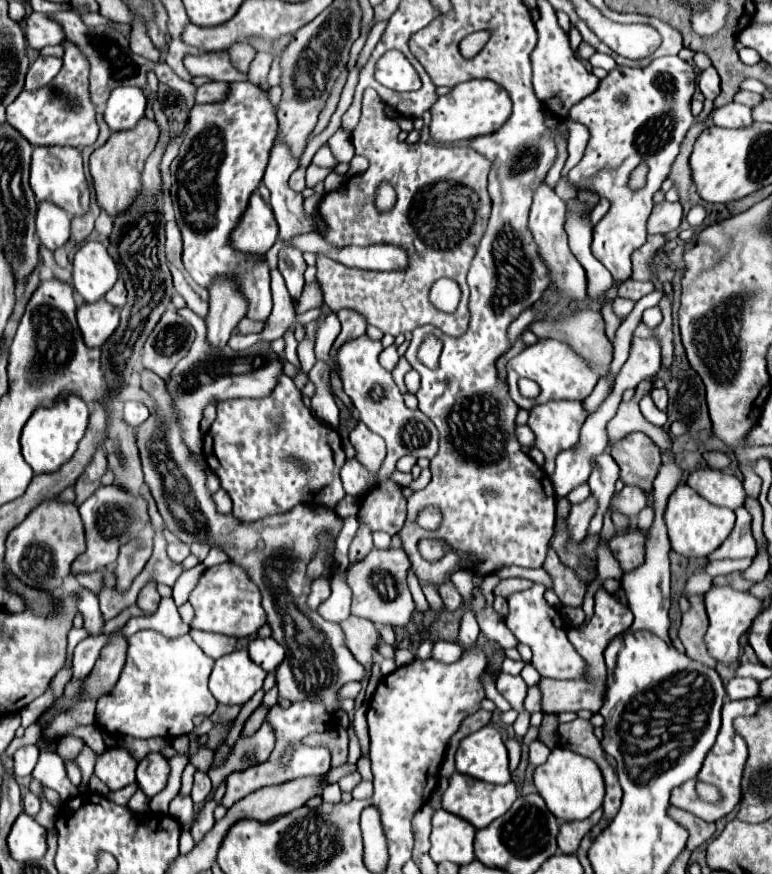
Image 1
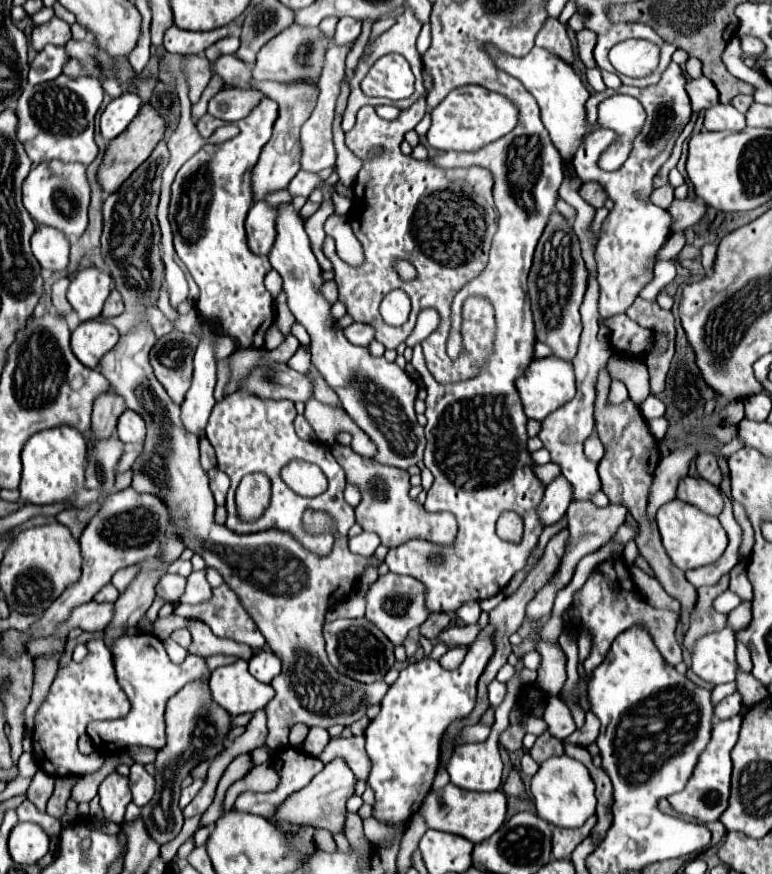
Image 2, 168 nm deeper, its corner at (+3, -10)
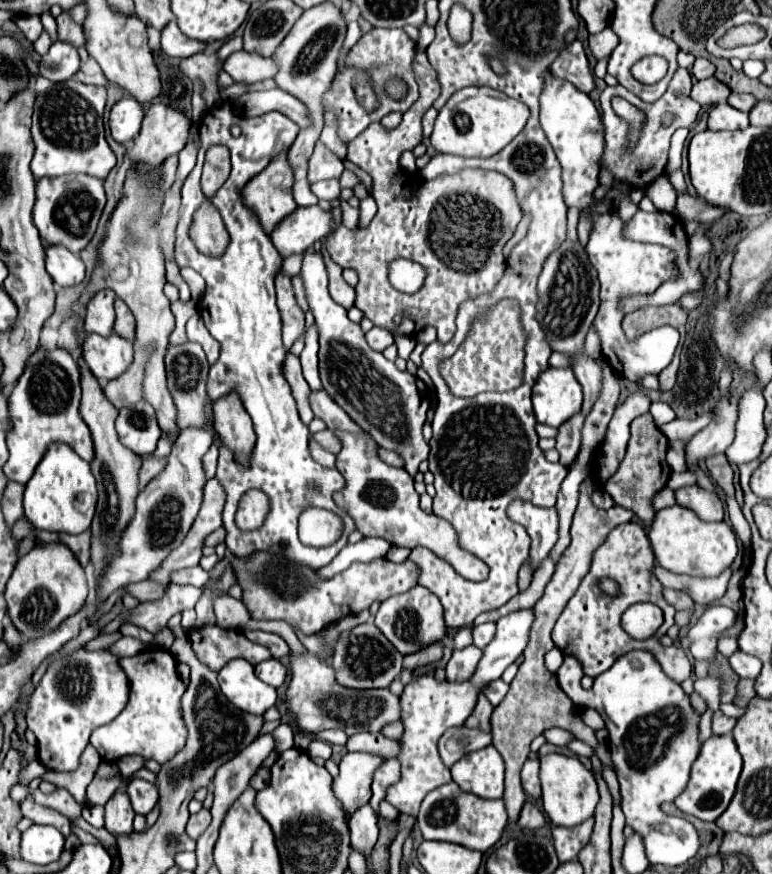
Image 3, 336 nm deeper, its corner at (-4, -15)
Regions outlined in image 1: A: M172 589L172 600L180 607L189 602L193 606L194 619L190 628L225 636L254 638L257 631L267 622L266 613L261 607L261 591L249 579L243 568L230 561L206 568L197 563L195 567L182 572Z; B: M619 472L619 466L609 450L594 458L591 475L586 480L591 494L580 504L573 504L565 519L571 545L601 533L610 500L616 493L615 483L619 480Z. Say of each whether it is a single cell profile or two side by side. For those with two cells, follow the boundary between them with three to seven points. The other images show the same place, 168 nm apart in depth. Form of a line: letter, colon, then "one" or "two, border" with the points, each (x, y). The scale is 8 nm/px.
A: two, border (207, 568), (190, 592), (188, 601)
B: two, border (590, 496), (594, 499), (596, 508), (586, 528), (586, 536)

